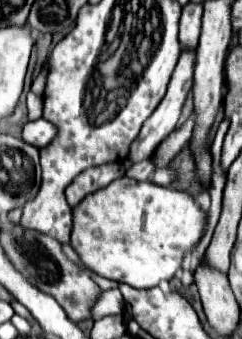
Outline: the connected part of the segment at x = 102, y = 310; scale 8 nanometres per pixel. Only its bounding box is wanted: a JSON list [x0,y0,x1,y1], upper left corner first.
[91,288,123,322]

